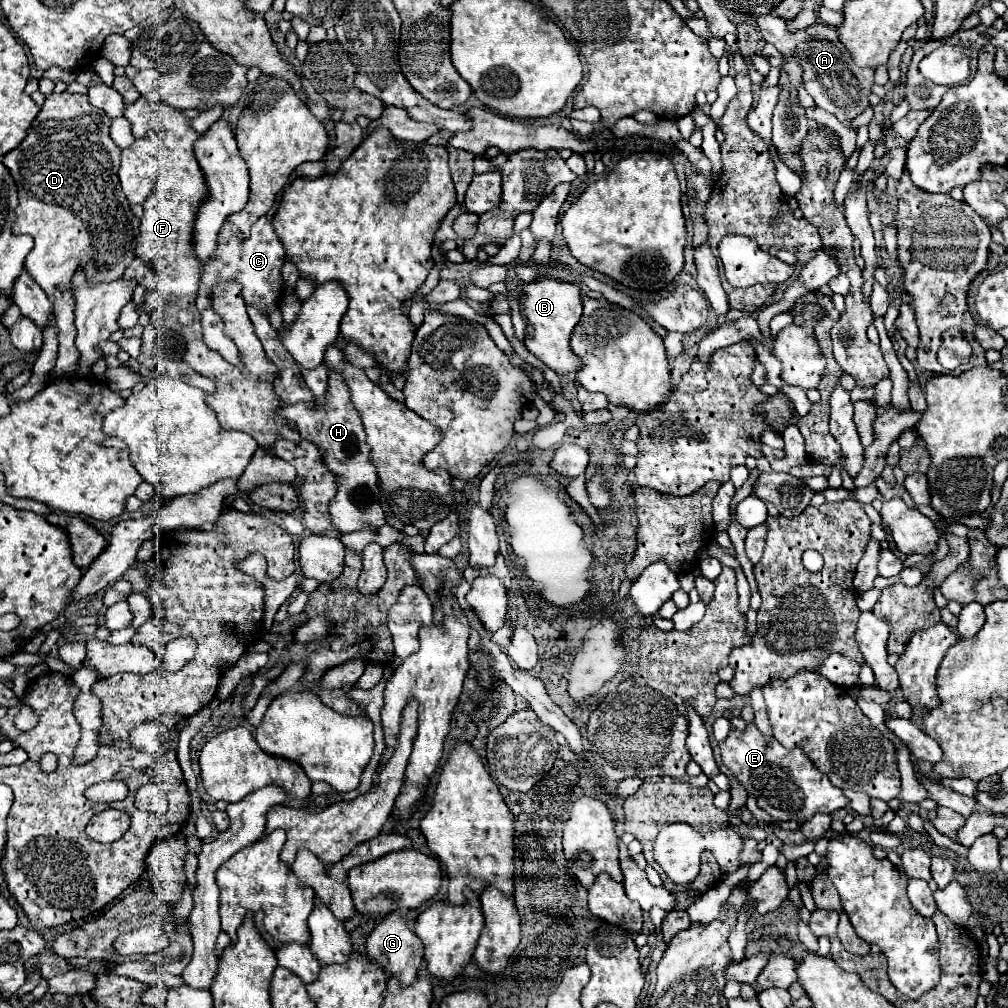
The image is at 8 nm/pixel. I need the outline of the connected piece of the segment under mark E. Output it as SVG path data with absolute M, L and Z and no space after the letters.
M748 725L744 733L732 729L730 735L720 741L720 757L738 783L756 795L758 807L776 821L806 821L816 813L832 815L850 803L844 793L812 765L802 749L786 749L774 741L774 737L764 737L754 725Z

